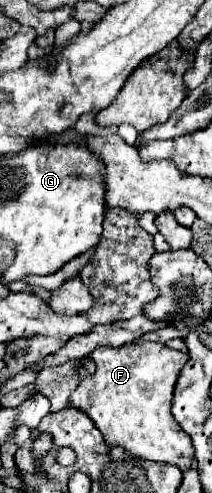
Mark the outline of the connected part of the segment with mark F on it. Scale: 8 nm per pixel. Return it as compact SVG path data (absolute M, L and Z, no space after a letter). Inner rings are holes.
M129 342L123 348L97 348L91 356L97 362L97 372L77 386L67 406L85 412L101 430L107 446L121 446L135 458L173 464L181 472L187 472L193 460L193 446L189 434L183 432L171 414L171 400L189 356L169 350L159 342Z

